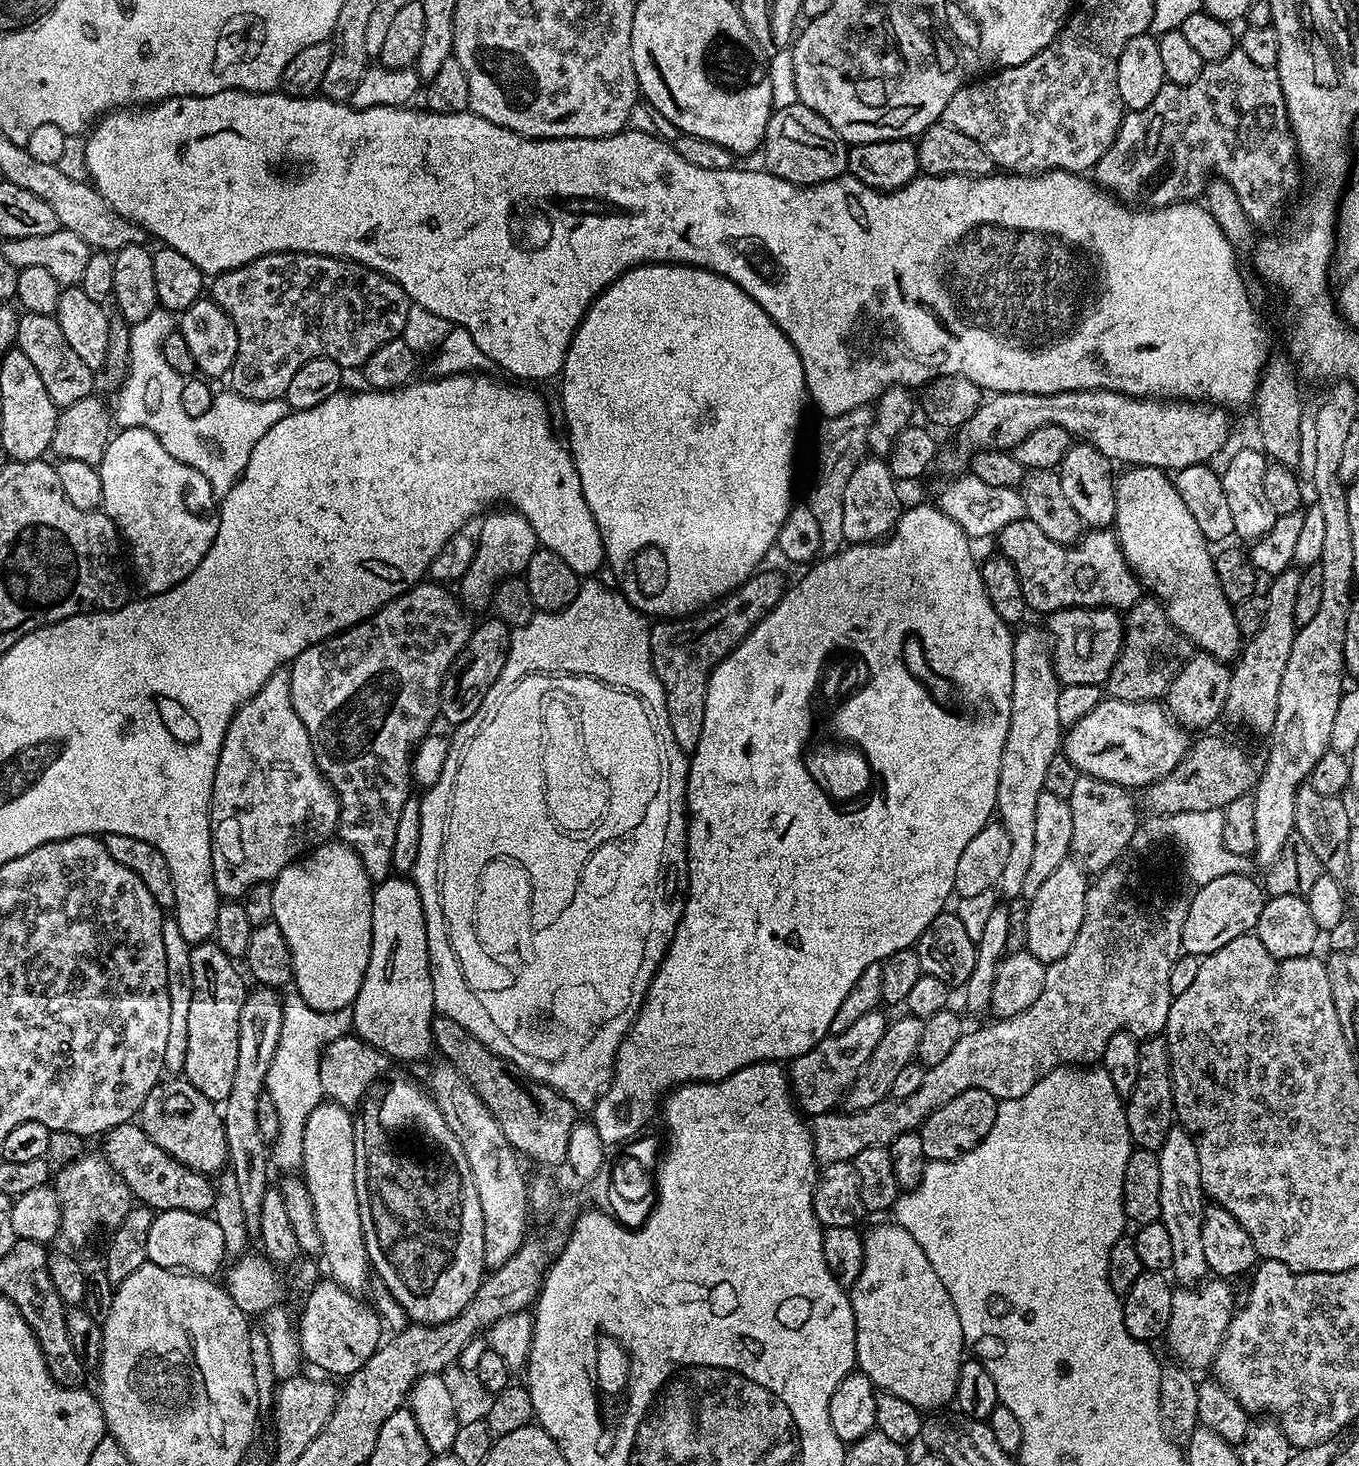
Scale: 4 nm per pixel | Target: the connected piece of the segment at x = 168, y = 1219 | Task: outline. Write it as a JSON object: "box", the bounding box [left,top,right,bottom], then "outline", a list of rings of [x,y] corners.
{"box":[146,1210,226,1278],"outline":[[[184,1210],[159,1211],[152,1219],[146,1242],[149,1263],[163,1268],[188,1271],[205,1278],[213,1277],[226,1258],[225,1239],[215,1217]]]}

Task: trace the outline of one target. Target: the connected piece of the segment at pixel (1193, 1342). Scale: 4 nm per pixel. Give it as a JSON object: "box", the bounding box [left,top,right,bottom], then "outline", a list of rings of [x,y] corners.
{"box":[1166,1278,1237,1369],"outline":[[[1208,1278],[1193,1287],[1180,1286],[1173,1291],[1166,1341],[1169,1350],[1176,1355],[1173,1357],[1189,1369],[1211,1369],[1212,1361],[1222,1346],[1237,1307],[1232,1297],[1232,1288],[1228,1284],[1231,1283],[1224,1278]]]}

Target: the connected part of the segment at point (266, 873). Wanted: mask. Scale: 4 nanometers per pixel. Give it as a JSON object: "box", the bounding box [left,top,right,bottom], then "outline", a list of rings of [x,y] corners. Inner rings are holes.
{"box":[212,670,340,898],"outline":[[[281,670],[267,680],[253,696],[242,705],[234,714],[230,726],[226,730],[226,738],[222,742],[222,750],[218,758],[218,770],[214,774],[214,790],[212,791],[212,873],[214,874],[214,886],[222,898],[240,898],[255,884],[266,884],[275,880],[276,876],[286,866],[290,866],[301,856],[327,844],[337,835],[340,823],[340,797],[329,786],[323,774],[318,770],[314,760],[314,750],[310,742],[310,734],[306,734],[306,726],[302,726],[302,718],[294,710],[294,702],[290,698],[290,676],[287,671]]]}

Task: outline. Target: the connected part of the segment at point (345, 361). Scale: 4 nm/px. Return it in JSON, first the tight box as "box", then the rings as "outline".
{"box":[210,252,413,400],"outline":[[[271,252],[262,258],[254,258],[254,262],[246,262],[246,266],[238,266],[234,270],[220,272],[217,276],[211,277],[210,299],[218,306],[222,306],[222,310],[226,310],[226,314],[234,322],[234,330],[238,330],[238,354],[232,363],[232,372],[235,375],[231,377],[231,380],[233,379],[230,384],[231,391],[251,400],[283,398],[286,394],[286,386],[290,386],[290,378],[294,378],[298,366],[302,366],[314,358],[329,356],[330,359],[337,360],[340,367],[345,370],[359,369],[366,362],[366,358],[370,358],[370,354],[374,354],[374,350],[378,350],[378,346],[386,346],[386,342],[401,339],[403,326],[406,324],[407,315],[413,305],[412,301],[408,299],[406,290],[402,290],[402,286],[398,286],[398,282],[394,282],[384,273],[375,272],[373,268],[368,268],[364,264],[355,264],[353,260],[342,260],[339,256],[323,256],[309,252]]]}

